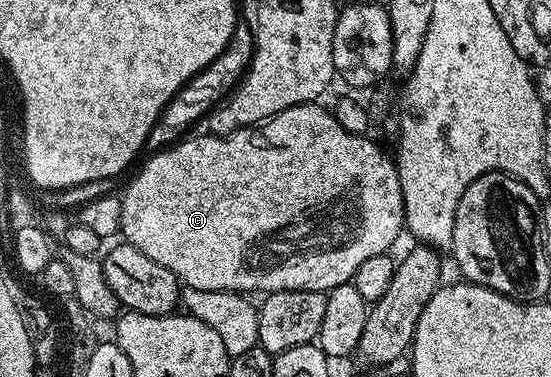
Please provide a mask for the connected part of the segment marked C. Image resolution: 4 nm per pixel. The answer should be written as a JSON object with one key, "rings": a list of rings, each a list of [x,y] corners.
{"rings":[[[312,102],[310,104],[298,104],[289,110],[285,110],[281,114],[272,116],[269,120],[264,120],[261,126],[252,126],[250,128],[241,128],[238,132],[230,132],[228,136],[217,136],[214,134],[206,134],[207,136],[195,136],[192,140],[183,140],[180,144],[172,143],[170,146],[164,147],[160,151],[156,151],[151,156],[152,160],[140,170],[135,176],[135,181],[127,188],[127,193],[122,193],[119,201],[119,232],[122,239],[126,243],[136,247],[145,257],[152,259],[153,262],[160,263],[161,266],[167,267],[173,272],[176,278],[182,282],[186,287],[196,288],[197,290],[205,291],[221,291],[233,292],[238,294],[250,294],[255,291],[258,294],[266,294],[268,292],[325,292],[328,293],[332,288],[341,286],[342,284],[350,284],[354,281],[355,271],[361,266],[359,260],[365,262],[363,259],[363,244],[357,244],[357,240],[363,234],[363,202],[361,202],[361,182],[357,184],[357,180],[351,180],[351,176],[355,176],[355,160],[363,160],[363,142],[367,144],[374,140],[368,135],[358,136],[353,138],[353,134],[349,134],[349,130],[342,128],[337,122],[337,118],[330,111],[327,112],[323,108],[318,108],[318,103]]]}

